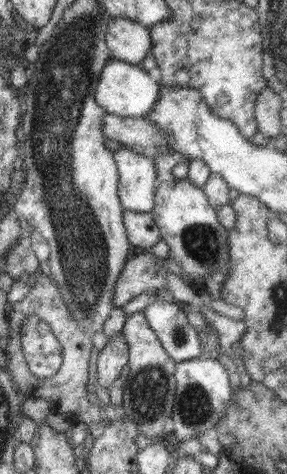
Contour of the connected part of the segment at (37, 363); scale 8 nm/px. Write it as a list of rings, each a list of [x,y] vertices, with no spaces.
[[[32,314],[24,318],[19,331],[21,354],[25,357],[30,373],[36,377],[52,377],[61,369],[63,349],[51,327]]]

